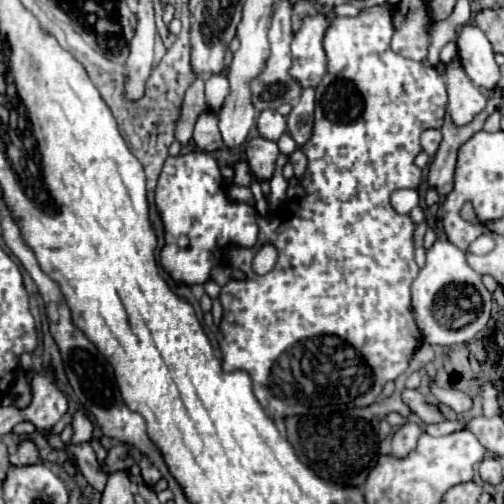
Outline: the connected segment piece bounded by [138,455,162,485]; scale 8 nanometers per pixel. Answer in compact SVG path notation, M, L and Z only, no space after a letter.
M142 455L142 459L140 459L140 469L142 469L142 477L144 477L144 481L146 481L146 485L154 485L162 475L160 475L160 471L150 463L150 459L146 457L146 455Z

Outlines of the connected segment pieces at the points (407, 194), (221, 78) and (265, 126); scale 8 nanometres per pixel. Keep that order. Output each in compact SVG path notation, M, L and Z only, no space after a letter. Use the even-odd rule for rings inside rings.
M400 189L392 193L392 207L398 213L410 213L420 203L420 195L416 189Z
M218 73L218 75L210 75L206 79L206 111L208 113L218 113L224 103L226 103L226 97L230 93L230 81L226 75Z
M262 111L258 117L258 131L266 139L278 141L286 131L286 117L280 115L278 111Z

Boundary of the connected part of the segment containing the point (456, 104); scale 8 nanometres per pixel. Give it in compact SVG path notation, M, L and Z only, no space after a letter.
M458 55L446 65L446 89L448 111L458 127L468 125L486 107L486 97L472 85Z

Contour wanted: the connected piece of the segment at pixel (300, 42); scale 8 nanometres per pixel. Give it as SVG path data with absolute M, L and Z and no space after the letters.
M308 15L302 19L302 27L292 39L292 67L290 75L300 83L302 89L316 87L326 75L326 51L324 33L330 27L326 15Z

